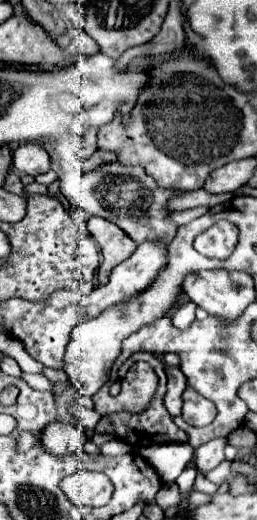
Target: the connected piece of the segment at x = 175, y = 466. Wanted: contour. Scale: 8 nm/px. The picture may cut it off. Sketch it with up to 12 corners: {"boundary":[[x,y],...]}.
{"boundary":[[153,444],[139,454],[175,482],[193,458],[189,444]]}

